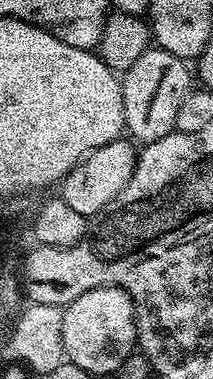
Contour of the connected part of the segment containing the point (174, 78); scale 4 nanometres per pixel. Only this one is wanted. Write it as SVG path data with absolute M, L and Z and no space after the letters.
M151 46L132 66L121 73L122 82L122 101L124 102L124 118L126 119L125 131L129 133L135 141L142 140L143 145L156 142L164 138L170 132L174 131L176 126L176 109L179 108L180 102L184 102L184 94L188 94L192 87L192 72L188 69L187 61L176 58L176 54L168 54L168 50Z

